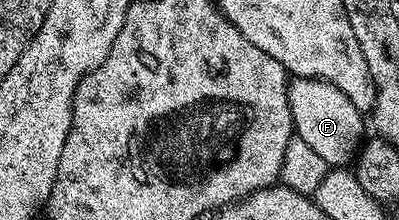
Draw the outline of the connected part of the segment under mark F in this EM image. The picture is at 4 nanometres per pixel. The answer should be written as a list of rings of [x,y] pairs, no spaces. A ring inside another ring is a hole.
[[[312,77],[292,78],[288,105],[291,107],[295,135],[313,148],[329,167],[345,167],[354,160],[363,137],[364,114],[343,91],[334,84]]]

